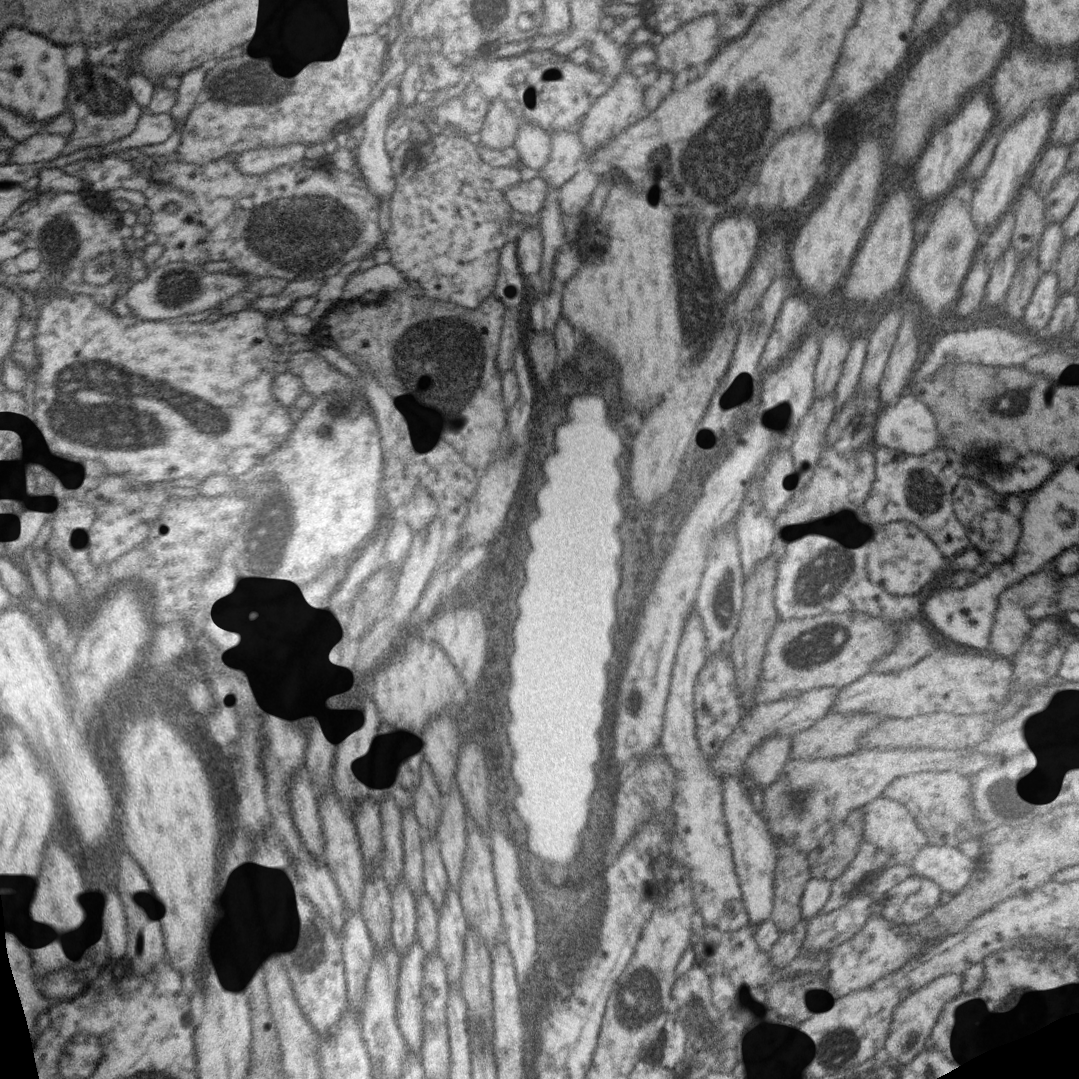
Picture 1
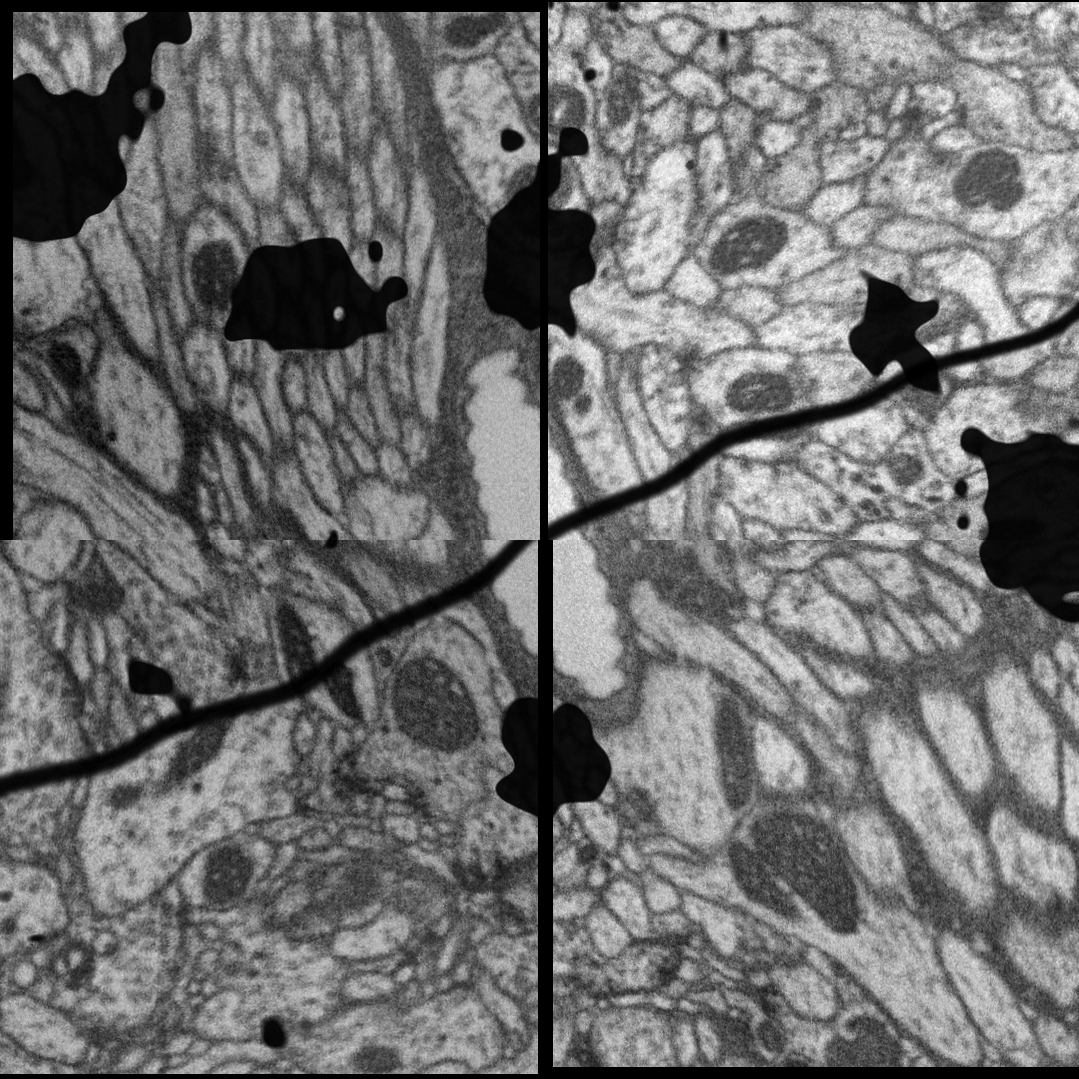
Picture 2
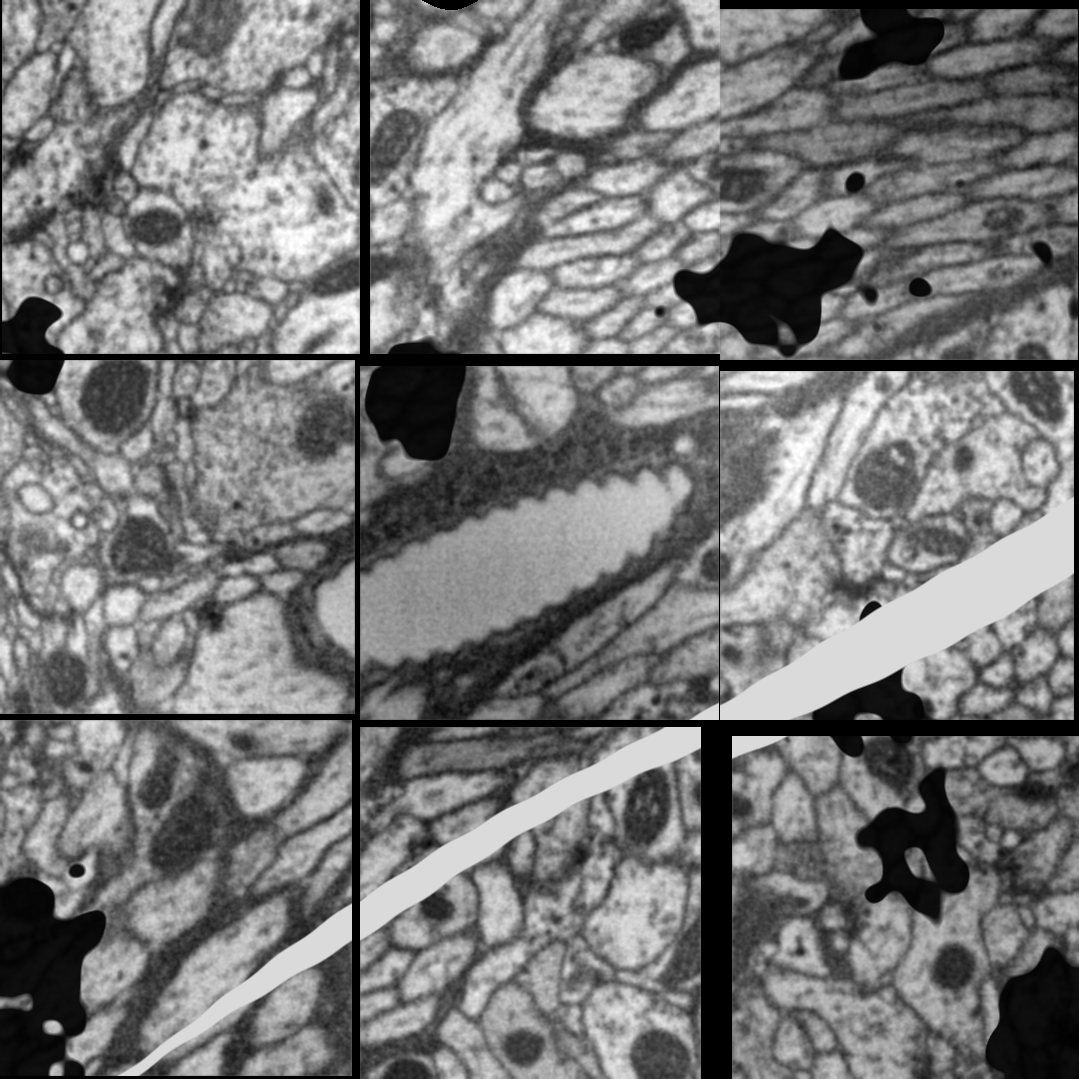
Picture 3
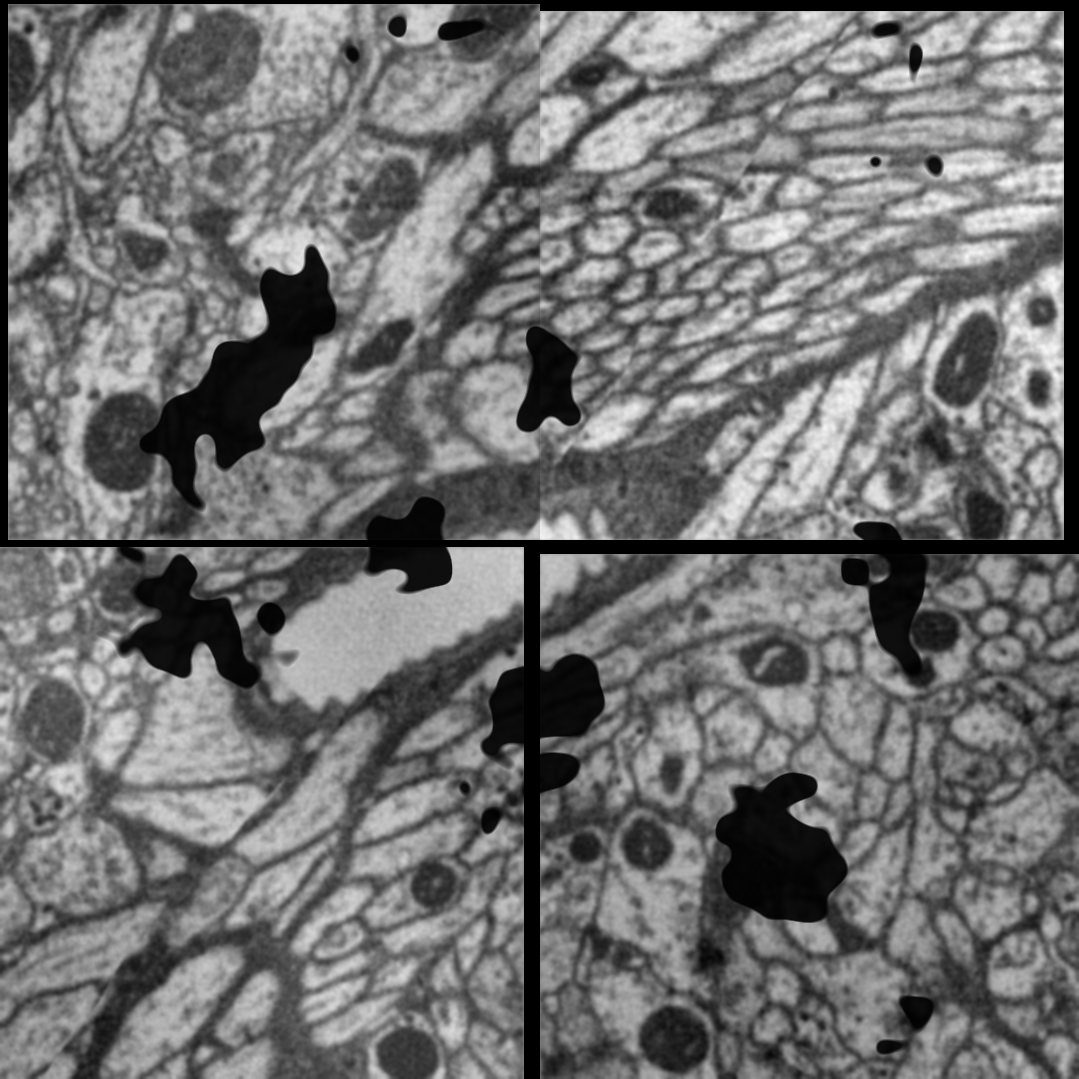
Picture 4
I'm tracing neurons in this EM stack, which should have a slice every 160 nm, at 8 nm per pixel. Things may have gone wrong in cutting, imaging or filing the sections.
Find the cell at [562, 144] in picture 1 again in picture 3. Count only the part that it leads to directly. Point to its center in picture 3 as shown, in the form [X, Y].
[121, 644]

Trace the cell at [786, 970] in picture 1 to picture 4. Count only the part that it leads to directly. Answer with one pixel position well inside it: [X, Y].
[967, 593]

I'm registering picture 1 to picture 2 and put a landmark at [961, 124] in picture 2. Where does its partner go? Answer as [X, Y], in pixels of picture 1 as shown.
[985, 851]

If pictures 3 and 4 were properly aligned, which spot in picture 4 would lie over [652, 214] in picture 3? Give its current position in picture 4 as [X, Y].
[625, 250]

